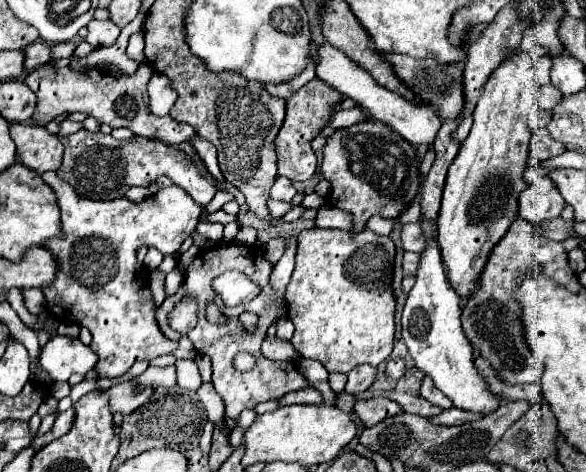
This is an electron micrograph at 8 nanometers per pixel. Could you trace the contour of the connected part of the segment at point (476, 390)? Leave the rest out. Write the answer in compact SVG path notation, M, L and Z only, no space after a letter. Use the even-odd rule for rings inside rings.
M424 218L420 220L420 224L428 236L428 246L422 254L422 262L420 262L418 276L416 276L416 286L410 290L410 296L404 306L402 338L416 366L434 380L436 388L444 392L454 402L456 408L476 412L482 416L492 414L492 410L500 406L500 398L498 394L490 392L484 376L474 366L472 346L460 326L460 298L446 278L442 256L436 244L434 224Z

